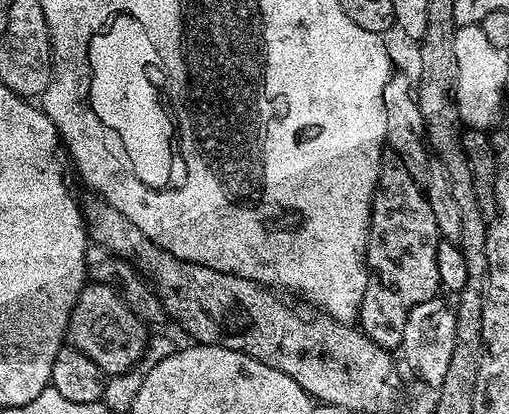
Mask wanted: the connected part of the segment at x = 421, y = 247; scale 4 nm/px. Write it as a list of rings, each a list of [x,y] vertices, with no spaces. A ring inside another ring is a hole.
[[[386,148],[371,206],[367,242],[369,282],[361,300],[359,325],[372,341],[390,351],[400,346],[407,315],[411,315],[419,303],[434,300],[438,296],[437,289],[442,288],[437,247],[443,230],[438,225],[438,210],[425,198],[421,185],[422,182],[407,171],[400,155]]]

